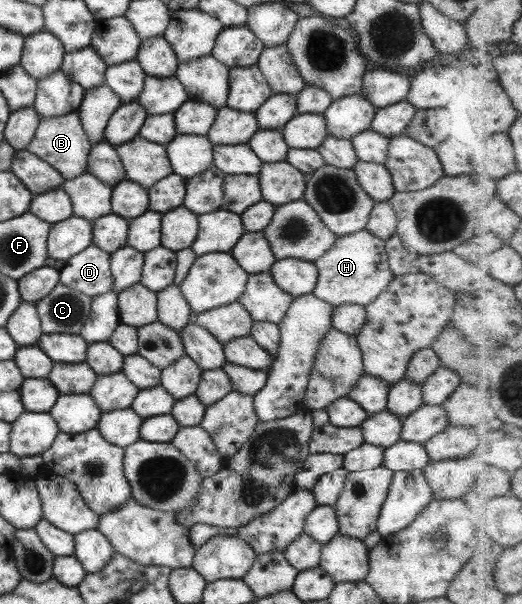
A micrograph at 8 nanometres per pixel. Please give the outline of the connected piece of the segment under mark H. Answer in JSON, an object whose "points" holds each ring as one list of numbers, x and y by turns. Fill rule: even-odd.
{"points":[[365,228,355,233,337,236,331,248,313,260,318,274,313,296,335,307,341,304,367,305,373,301,394,278,389,270,385,243]]}

